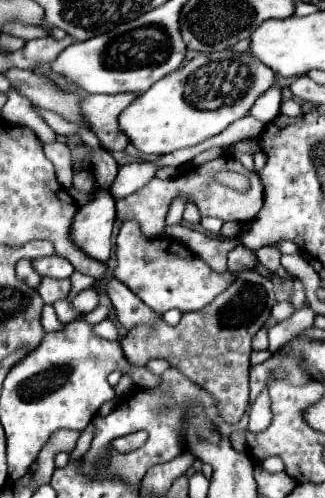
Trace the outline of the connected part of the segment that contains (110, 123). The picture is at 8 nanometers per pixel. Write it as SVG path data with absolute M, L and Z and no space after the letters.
M86 95L82 99L82 115L106 151L126 149L128 135L120 131L118 115L132 103L132 99L136 99L136 95Z

